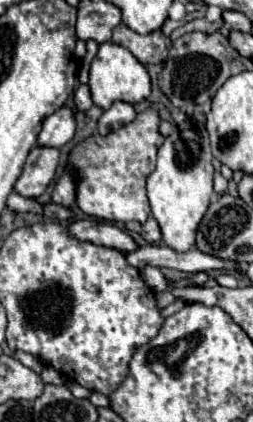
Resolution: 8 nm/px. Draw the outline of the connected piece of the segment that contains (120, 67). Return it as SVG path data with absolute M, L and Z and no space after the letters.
M102 43L98 49L98 55L90 65L88 87L92 93L94 105L108 109L114 101L136 103L146 99L150 95L150 75L146 67L128 49L122 49L122 45L114 45L114 43Z

